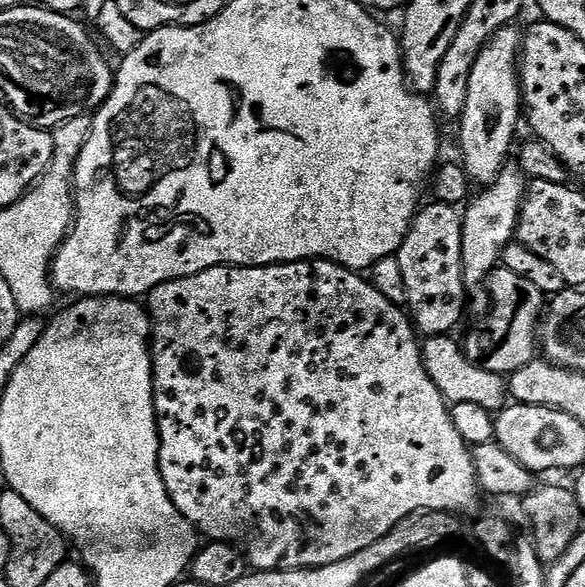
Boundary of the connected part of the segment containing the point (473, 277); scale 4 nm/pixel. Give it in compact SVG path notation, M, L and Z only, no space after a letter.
M503 169L471 204L462 212L463 236L461 237L461 257L463 258L463 286L482 288L487 276L500 266L503 250L516 238L515 226L519 223L519 209L525 194L525 176L522 171Z

